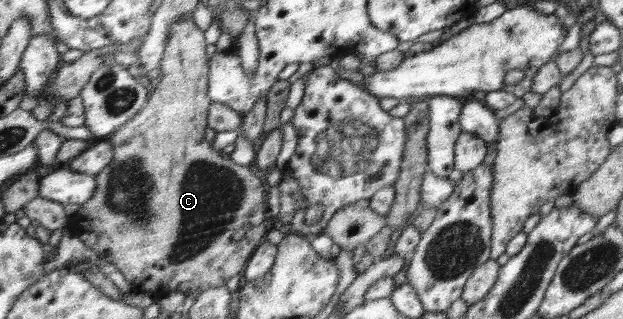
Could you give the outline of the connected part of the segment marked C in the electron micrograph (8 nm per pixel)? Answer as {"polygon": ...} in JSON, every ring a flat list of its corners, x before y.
{"polygon":[[184,17,184,19,180,19,180,22,176,22,175,26,172,26,171,30,168,31,168,36,171,38,168,38,166,52,158,67,162,73,160,83,155,90,150,92,147,106,138,115,134,116,128,124,120,128,120,130,109,138,116,146,114,162,111,162,99,174,99,187,96,196,92,198,90,203,82,205,82,210,72,217,69,223,71,232,81,237,84,242,87,242,98,253,96,256,105,258,121,270,122,274,124,272,128,276,128,282,130,282,133,292,147,291,154,301,160,300,166,294,174,291,184,293,186,296,198,296,204,290,225,285,232,276,242,275,249,256,258,248,258,245,264,242,266,234,269,231,268,228,270,228,264,221,257,226,252,226,244,234,242,240,230,242,232,240,232,236,230,236,232,232,230,230,240,230,248,222,248,218,254,214,254,208,260,206,266,200,266,188,262,184,262,178,256,178,256,171,253,166,236,164,228,155,214,150,211,144,205,140,205,130,209,126,210,117,208,106,211,106,210,98,207,96,208,58,206,58,204,34,202,34,202,30,198,30,194,26,192,19,192,17]]}

